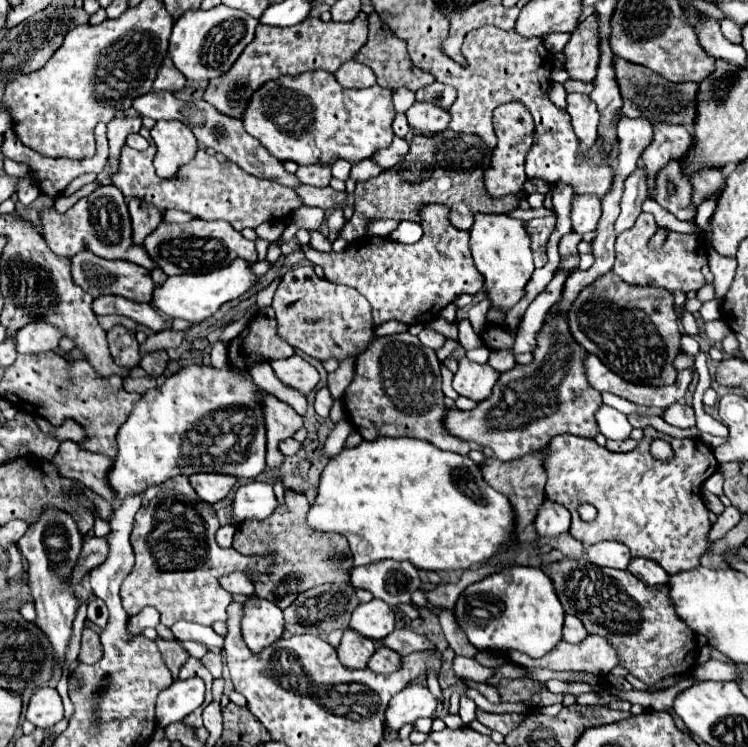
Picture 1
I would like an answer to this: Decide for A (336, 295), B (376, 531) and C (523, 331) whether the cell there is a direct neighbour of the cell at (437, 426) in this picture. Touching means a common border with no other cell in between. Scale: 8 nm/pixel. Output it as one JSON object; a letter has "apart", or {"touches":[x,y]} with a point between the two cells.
{"A":{"touches":[366,348]},"B":{"touches":[420,439]},"C":"apart"}

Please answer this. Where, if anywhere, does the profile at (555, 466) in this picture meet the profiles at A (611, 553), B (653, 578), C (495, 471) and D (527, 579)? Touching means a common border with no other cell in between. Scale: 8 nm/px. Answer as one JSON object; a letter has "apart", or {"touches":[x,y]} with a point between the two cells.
{"A":{"touches":[612,540]},"B":{"touches":[656,561]},"C":{"touches":[545,471]},"D":"apart"}

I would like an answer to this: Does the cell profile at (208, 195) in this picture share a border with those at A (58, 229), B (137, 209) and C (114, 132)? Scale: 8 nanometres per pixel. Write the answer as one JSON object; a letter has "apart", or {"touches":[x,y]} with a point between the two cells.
{"A":{"touches":[119,190]},"B":{"touches":[147,202]},"C":{"touches":[119,161]}}

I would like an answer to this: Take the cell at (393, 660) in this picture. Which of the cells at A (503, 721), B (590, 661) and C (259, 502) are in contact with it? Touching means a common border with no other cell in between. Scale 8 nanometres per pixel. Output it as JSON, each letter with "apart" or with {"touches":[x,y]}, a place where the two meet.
{"A":"apart","B":"apart","C":"apart"}

